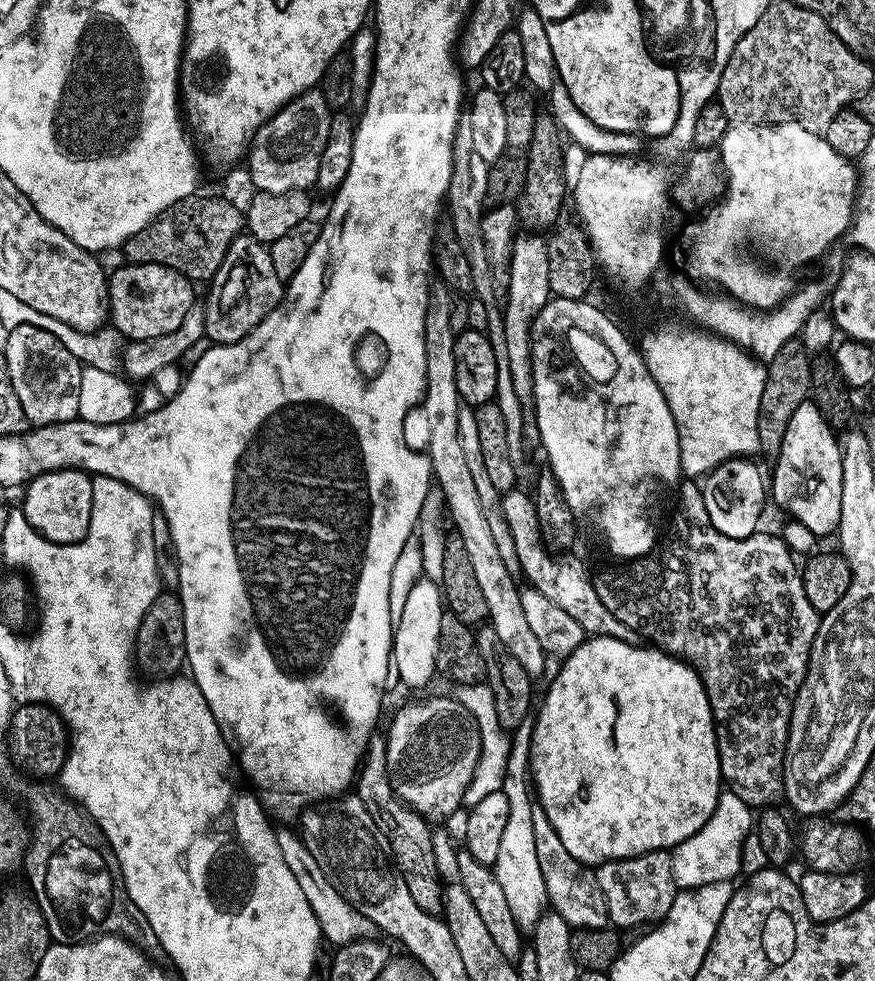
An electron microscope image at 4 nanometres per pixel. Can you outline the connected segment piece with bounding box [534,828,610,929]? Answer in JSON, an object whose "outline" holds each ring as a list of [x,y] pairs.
{"outline":[[[553,828],[534,834],[534,850],[538,850],[538,866],[546,882],[547,903],[551,911],[559,915],[573,929],[607,929],[610,921],[606,910],[606,898],[596,885],[593,869],[578,862],[578,858],[574,858],[574,854],[570,854],[570,850],[562,846],[562,838],[558,838]]]}

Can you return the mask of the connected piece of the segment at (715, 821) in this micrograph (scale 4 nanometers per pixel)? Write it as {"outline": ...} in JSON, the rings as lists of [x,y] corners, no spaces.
{"outline":[[[731,803],[717,804],[714,814],[708,819],[706,826],[702,826],[702,830],[671,849],[672,869],[677,889],[696,888],[712,881],[737,879],[740,859],[744,856],[744,839],[747,836],[749,839],[754,828],[754,812],[746,804]]]}

